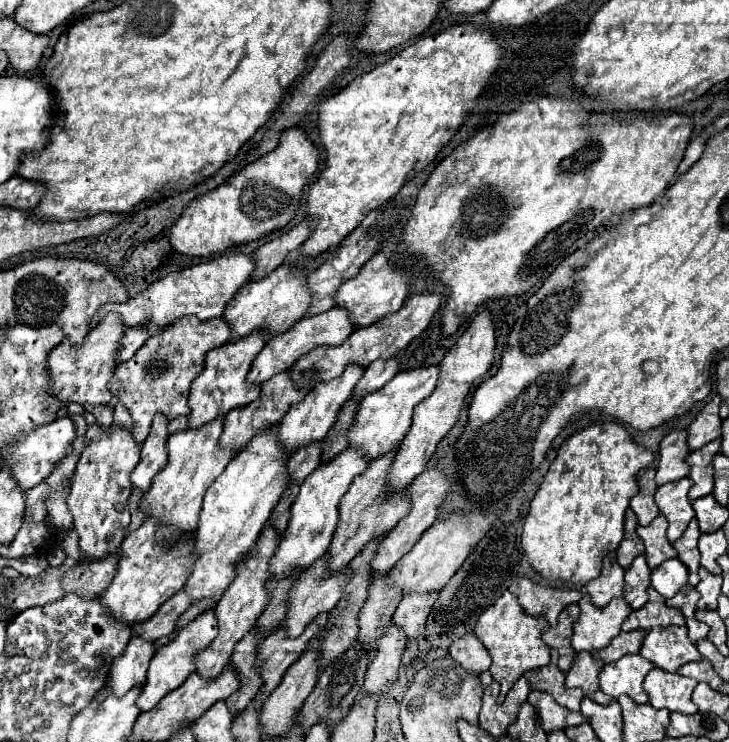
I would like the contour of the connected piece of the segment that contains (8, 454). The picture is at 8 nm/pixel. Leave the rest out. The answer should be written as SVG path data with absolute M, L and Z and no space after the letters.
M57 418L45 426L39 426L27 436L17 436L17 440L5 450L3 466L11 468L13 478L23 490L29 490L49 478L49 474L57 468L57 464L67 456L67 448L77 436L77 426L71 418Z

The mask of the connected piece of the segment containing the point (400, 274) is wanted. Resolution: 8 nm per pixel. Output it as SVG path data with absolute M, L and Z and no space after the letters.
M377 252L355 278L343 282L341 288L337 288L337 306L347 308L351 312L351 320L355 326L369 326L385 314L395 312L403 306L409 294L411 278L413 274L409 268L393 268L391 260L383 252Z

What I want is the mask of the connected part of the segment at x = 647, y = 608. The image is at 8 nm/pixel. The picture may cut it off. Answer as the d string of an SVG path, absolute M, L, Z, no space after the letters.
M655 588L647 590L649 600L641 610L631 612L625 622L623 622L623 632L631 632L631 630L651 630L657 626L685 626L685 618L677 608L669 608L665 604L665 598L661 594L655 592Z

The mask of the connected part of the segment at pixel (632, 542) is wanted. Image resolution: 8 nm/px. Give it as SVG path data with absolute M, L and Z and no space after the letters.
M627 510L625 512L625 536L617 548L617 562L621 564L621 568L629 568L631 560L643 554L643 540L637 536L635 528L637 528L637 516L633 514L633 510Z

